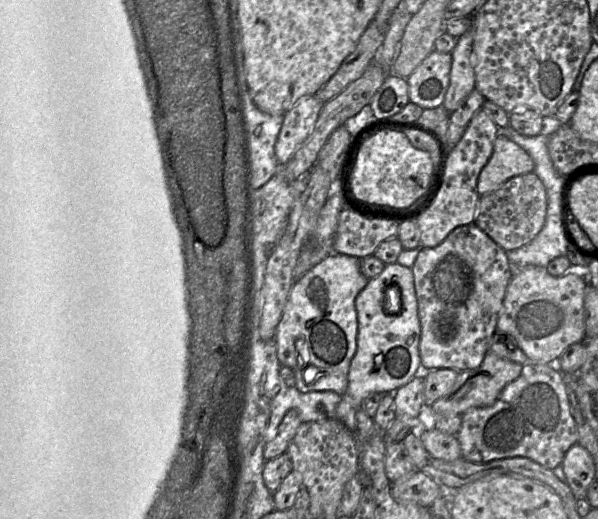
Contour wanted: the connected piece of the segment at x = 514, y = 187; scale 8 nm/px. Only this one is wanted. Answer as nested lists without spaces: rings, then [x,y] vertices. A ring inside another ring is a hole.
[[[534,173],[515,176],[496,190],[480,197],[474,224],[505,251],[518,249],[535,239],[545,224],[547,193]]]

